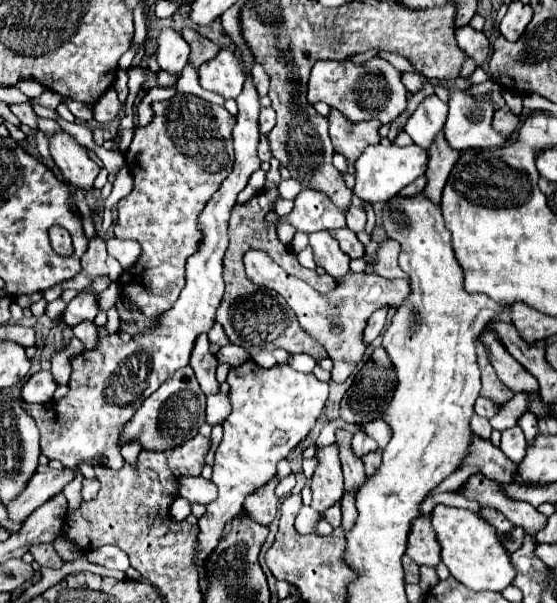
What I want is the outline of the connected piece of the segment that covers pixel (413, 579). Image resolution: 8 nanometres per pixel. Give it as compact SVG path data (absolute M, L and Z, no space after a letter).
M407 554L403 556L403 568L405 568L405 582L417 584L419 582L419 566Z

